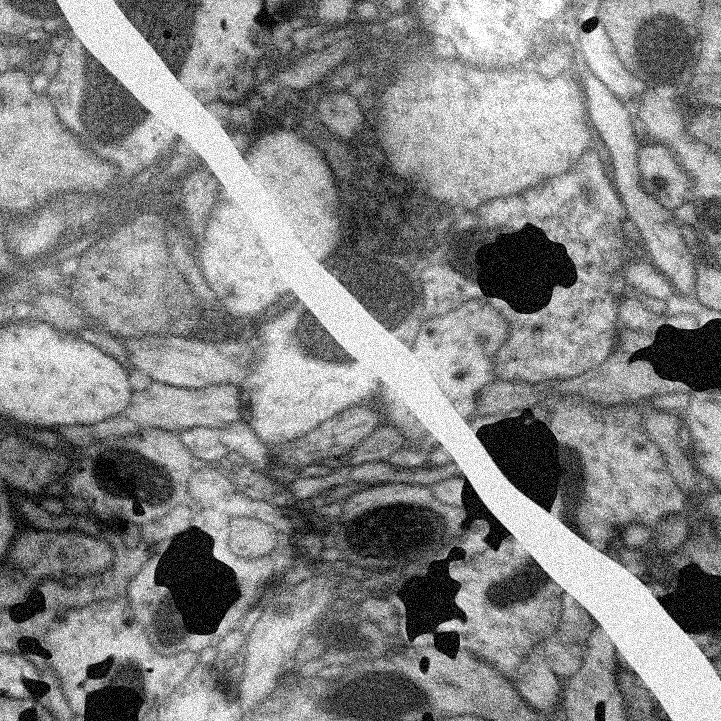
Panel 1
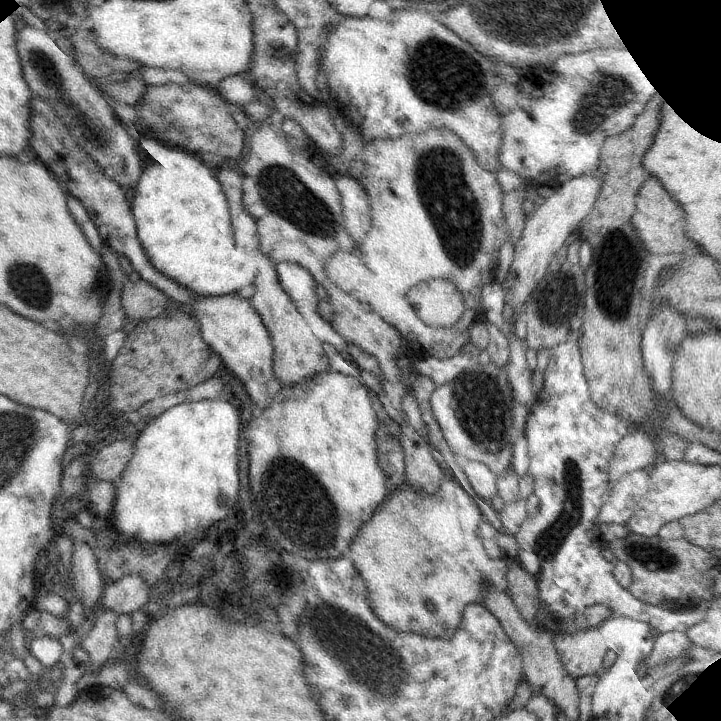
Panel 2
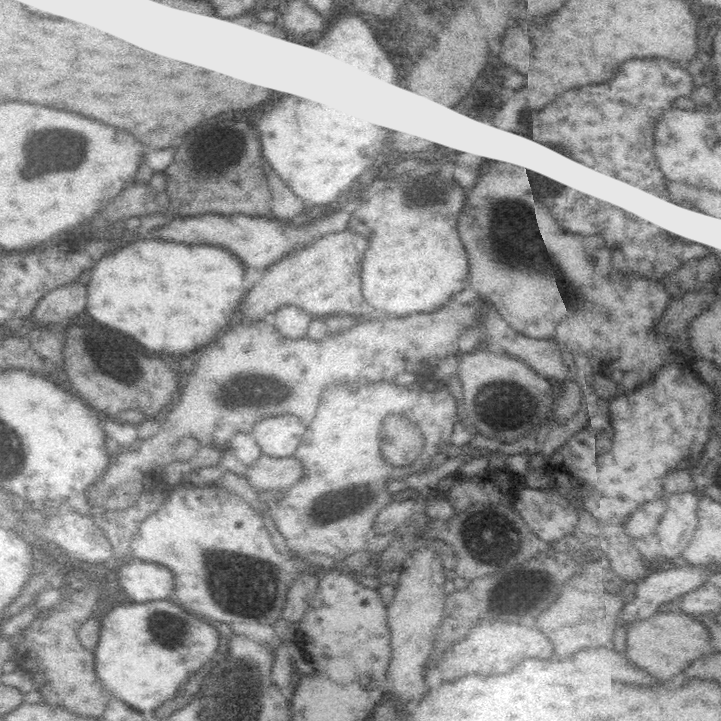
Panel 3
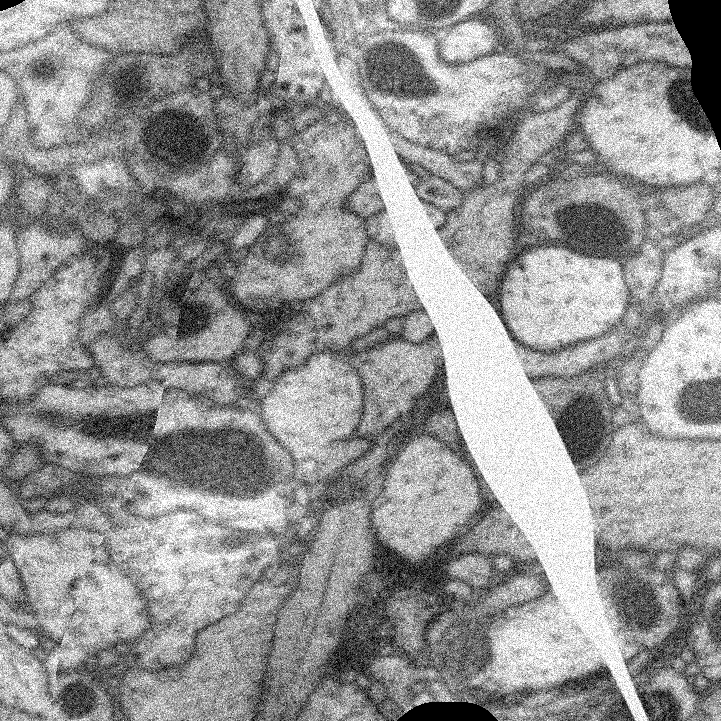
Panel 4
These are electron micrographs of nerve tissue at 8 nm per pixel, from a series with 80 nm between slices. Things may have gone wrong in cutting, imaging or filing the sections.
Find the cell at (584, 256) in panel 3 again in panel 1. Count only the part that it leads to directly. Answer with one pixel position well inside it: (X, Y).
(450, 361)

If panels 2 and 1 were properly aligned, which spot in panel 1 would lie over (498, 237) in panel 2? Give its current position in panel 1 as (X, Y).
(236, 620)

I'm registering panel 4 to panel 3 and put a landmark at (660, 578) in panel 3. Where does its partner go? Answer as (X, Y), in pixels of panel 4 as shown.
(1, 194)

